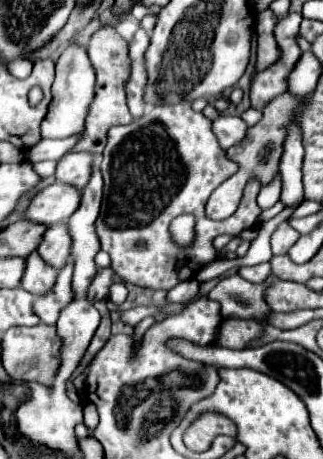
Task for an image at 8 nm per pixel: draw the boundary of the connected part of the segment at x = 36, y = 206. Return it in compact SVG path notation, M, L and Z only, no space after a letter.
M53 183L35 195L25 213L25 219L33 219L45 225L67 221L81 203L79 193L81 191L73 185Z

